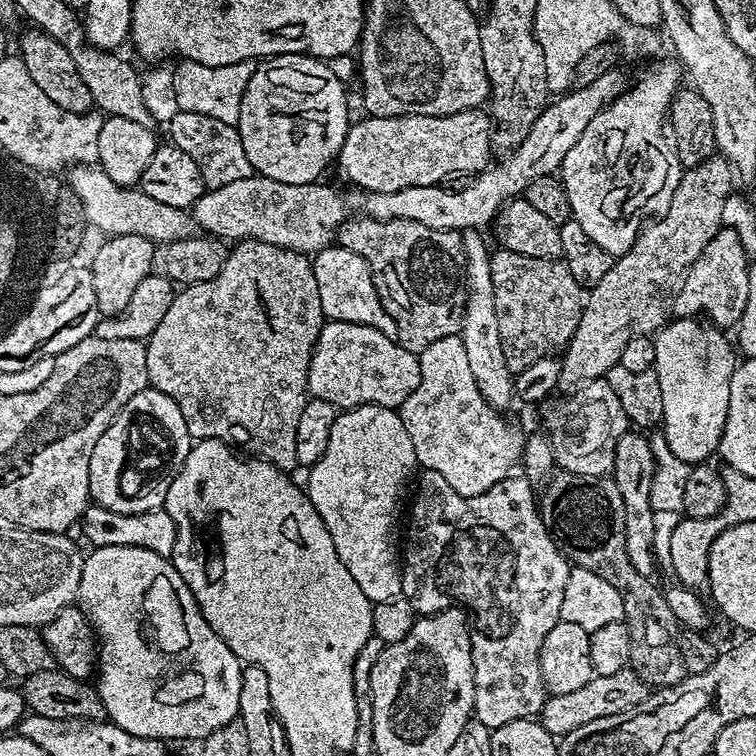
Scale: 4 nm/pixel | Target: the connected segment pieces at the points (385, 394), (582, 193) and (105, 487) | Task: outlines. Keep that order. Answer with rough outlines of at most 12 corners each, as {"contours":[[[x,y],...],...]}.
{"contours":[[[328,320],[308,395],[399,409],[419,355],[374,326]],[[681,69],[607,104],[558,173],[613,258],[682,175],[666,135]],[[144,388],[90,454],[91,499],[163,508],[193,443],[174,398]]]}

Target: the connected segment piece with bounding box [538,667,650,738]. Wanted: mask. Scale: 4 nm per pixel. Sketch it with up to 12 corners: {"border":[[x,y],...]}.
{"border":[[631,667],[549,695],[538,722],[559,738],[641,707],[650,696]]}

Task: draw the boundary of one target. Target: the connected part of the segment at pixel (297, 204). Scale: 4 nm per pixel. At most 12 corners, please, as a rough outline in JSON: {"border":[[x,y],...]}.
{"border":[[320,182],[206,190],[197,229],[315,254],[350,216]]}

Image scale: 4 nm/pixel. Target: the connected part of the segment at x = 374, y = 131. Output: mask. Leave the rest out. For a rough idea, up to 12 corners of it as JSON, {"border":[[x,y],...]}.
{"border":[[365,115],[338,165],[365,193],[479,174],[492,117]]}

